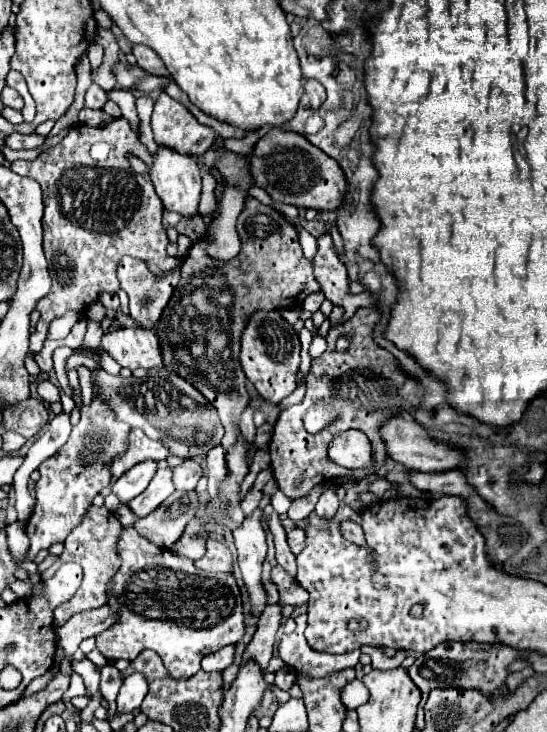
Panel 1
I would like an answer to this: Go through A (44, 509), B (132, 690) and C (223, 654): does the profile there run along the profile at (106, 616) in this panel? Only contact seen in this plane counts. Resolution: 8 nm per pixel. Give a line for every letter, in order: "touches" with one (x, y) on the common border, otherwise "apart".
A: apart
B: apart
C: apart

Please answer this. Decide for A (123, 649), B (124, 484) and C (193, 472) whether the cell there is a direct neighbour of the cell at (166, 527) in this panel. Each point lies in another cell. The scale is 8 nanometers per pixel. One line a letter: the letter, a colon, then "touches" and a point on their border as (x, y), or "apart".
A: touches (148, 539)
B: apart
C: touches (184, 490)

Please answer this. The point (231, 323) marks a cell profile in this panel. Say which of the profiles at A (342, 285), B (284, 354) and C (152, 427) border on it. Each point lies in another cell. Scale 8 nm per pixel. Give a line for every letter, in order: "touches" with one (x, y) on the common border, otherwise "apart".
A: touches (313, 274)
B: touches (247, 322)
C: touches (186, 380)

